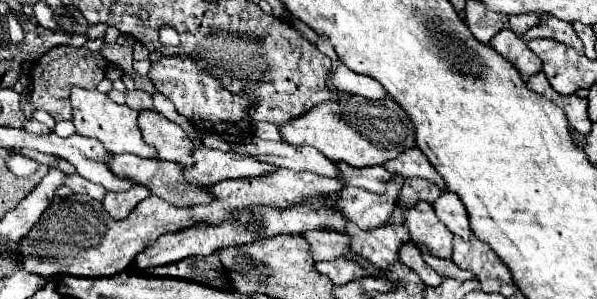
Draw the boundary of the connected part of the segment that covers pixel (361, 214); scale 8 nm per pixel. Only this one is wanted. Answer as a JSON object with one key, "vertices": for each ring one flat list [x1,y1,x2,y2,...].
{"vertices":[[393,175,387,181,387,191,383,195,369,193,357,187,345,187,335,207,343,215,347,215,347,219,353,219,353,223,357,223,361,229,375,229,387,223,389,215,395,209,395,201,403,183,405,177]]}

